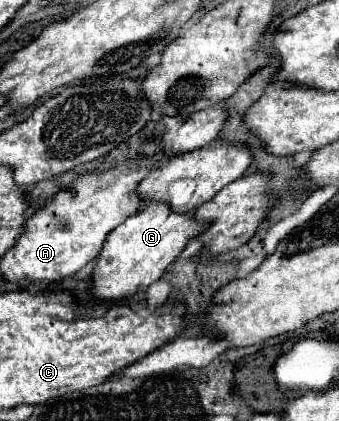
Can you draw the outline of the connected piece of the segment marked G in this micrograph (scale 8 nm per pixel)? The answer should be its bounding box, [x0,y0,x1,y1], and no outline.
[92,201,210,301]

